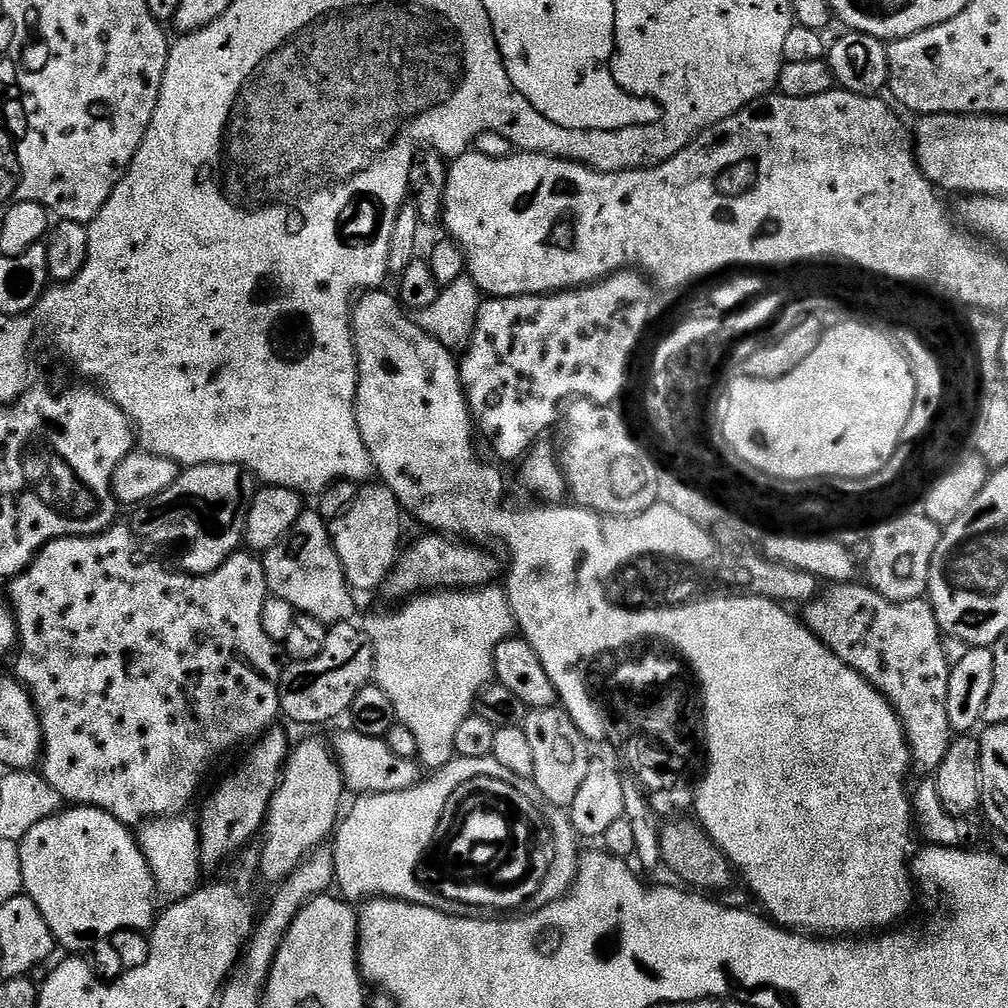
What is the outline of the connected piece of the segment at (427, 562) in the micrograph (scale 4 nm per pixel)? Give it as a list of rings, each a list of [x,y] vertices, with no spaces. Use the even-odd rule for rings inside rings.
[[[424,534],[417,544],[401,551],[396,565],[382,585],[392,602],[403,602],[413,596],[419,596],[425,590],[467,590],[486,588],[493,583],[496,575],[501,575],[502,560],[487,547],[475,542],[453,542],[444,534]]]

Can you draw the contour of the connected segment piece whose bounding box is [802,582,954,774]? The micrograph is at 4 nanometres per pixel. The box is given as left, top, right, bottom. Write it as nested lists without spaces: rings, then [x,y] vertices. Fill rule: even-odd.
[[[849,582],[825,591],[815,600],[803,605],[802,623],[846,666],[858,670],[892,704],[893,710],[904,727],[904,736],[912,753],[911,767],[920,772],[935,773],[936,767],[946,758],[946,750],[954,739],[950,718],[946,714],[946,698],[950,686],[951,667],[946,662],[942,650],[944,636],[940,631],[936,615],[927,599],[910,602],[894,602],[882,598],[871,586],[864,582]]]

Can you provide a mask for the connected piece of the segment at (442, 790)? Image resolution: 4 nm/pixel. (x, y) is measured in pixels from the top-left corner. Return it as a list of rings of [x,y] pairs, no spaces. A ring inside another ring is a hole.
[[[492,755],[465,760],[453,758],[445,768],[435,769],[429,775],[432,776],[429,780],[421,779],[412,788],[401,792],[360,796],[357,804],[349,812],[347,809],[346,815],[339,821],[330,844],[336,871],[335,887],[339,895],[349,902],[364,902],[369,898],[405,900],[411,904],[437,908],[439,912],[451,916],[479,917],[482,912],[480,906],[445,900],[430,888],[421,885],[417,879],[417,869],[437,839],[436,831],[444,820],[444,811],[447,810],[452,795],[464,788],[460,780],[468,786],[472,783],[468,776],[473,780],[482,779],[487,772],[492,772],[490,779],[509,785],[512,783],[514,774],[508,776],[510,770],[504,772],[504,767],[500,768],[499,762],[492,764],[493,760]]]

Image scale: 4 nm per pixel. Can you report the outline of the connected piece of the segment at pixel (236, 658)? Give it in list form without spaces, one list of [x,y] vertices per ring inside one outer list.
[[[117,522],[106,532],[99,532],[96,536],[67,536],[61,540],[52,540],[45,548],[40,549],[32,560],[32,564],[25,572],[19,572],[17,576],[11,577],[7,581],[7,599],[16,618],[16,630],[18,633],[18,653],[20,657],[16,660],[15,679],[19,680],[25,688],[32,694],[32,700],[36,704],[36,713],[40,715],[40,725],[44,735],[44,751],[42,753],[42,775],[54,790],[58,790],[61,801],[72,806],[87,806],[89,808],[100,808],[104,812],[109,812],[114,818],[121,820],[123,824],[129,826],[140,826],[153,818],[163,818],[166,816],[179,816],[187,813],[187,808],[191,806],[192,799],[196,796],[196,791],[200,788],[200,783],[204,780],[204,775],[208,772],[208,767],[215,762],[219,756],[224,756],[227,752],[235,750],[239,744],[243,746],[251,745],[260,739],[269,728],[277,723],[276,716],[281,715],[280,711],[280,674],[282,671],[281,649],[272,641],[270,634],[262,630],[262,606],[269,598],[268,583],[264,573],[263,563],[255,555],[241,550],[235,556],[229,558],[221,568],[214,570],[205,576],[190,576],[183,570],[171,572],[160,560],[151,560],[142,549],[142,541],[127,523]]]

